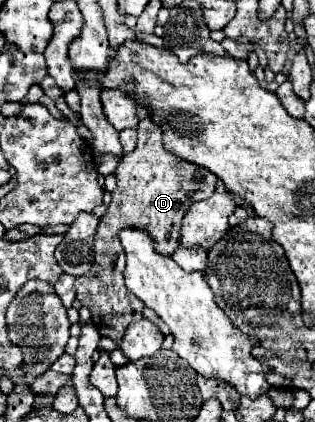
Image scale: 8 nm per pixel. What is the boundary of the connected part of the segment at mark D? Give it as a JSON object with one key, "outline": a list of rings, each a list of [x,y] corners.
{"outline":[[[149,113],[147,119],[141,119],[137,133],[137,147],[131,153],[123,155],[119,161],[119,167],[115,171],[117,189],[113,191],[113,199],[95,233],[95,267],[87,275],[77,277],[75,285],[77,299],[91,311],[91,319],[99,333],[103,337],[111,337],[117,345],[125,327],[133,321],[143,319],[141,311],[145,307],[125,286],[123,271],[126,263],[118,237],[119,231],[123,227],[147,229],[157,241],[157,251],[171,255],[181,235],[181,221],[185,217],[185,211],[191,207],[191,203],[207,199],[217,185],[217,177],[209,169],[193,165],[177,157],[173,151],[165,149],[163,131],[157,123],[153,123]]]}

